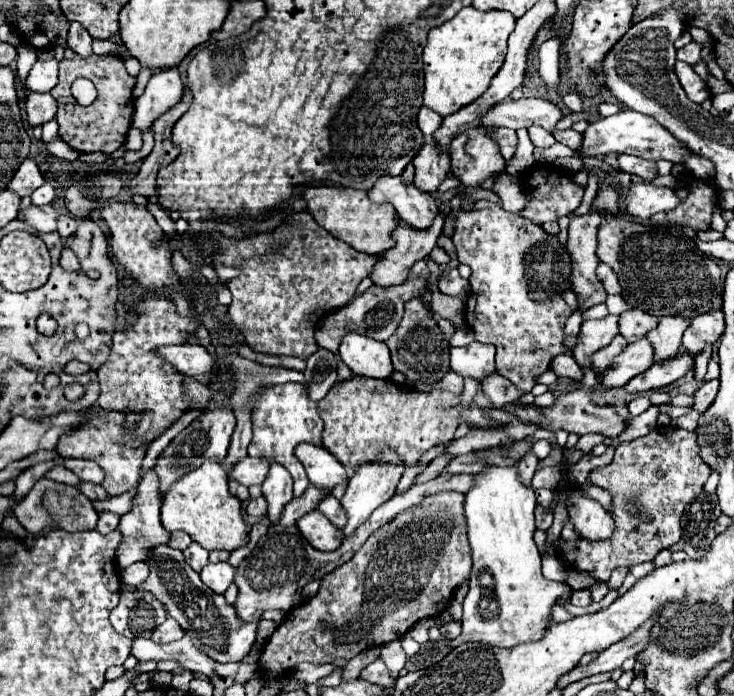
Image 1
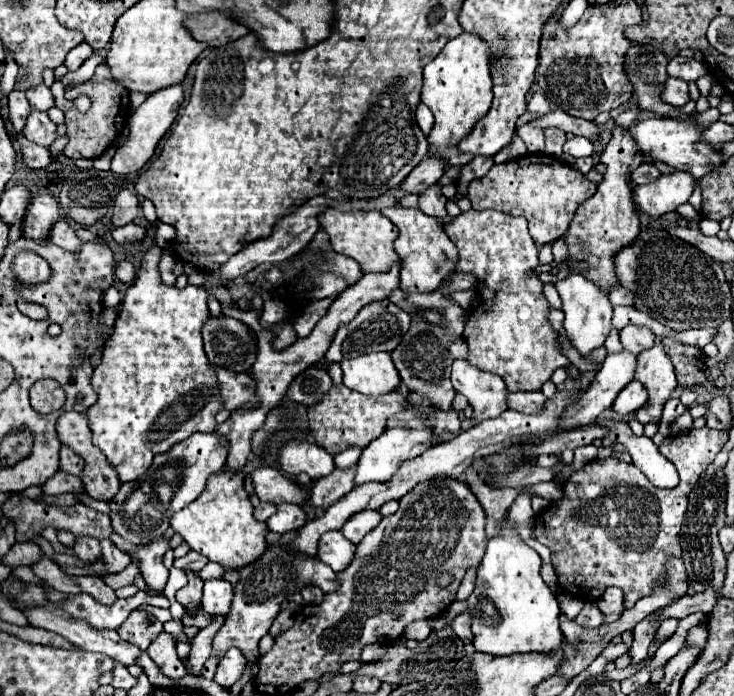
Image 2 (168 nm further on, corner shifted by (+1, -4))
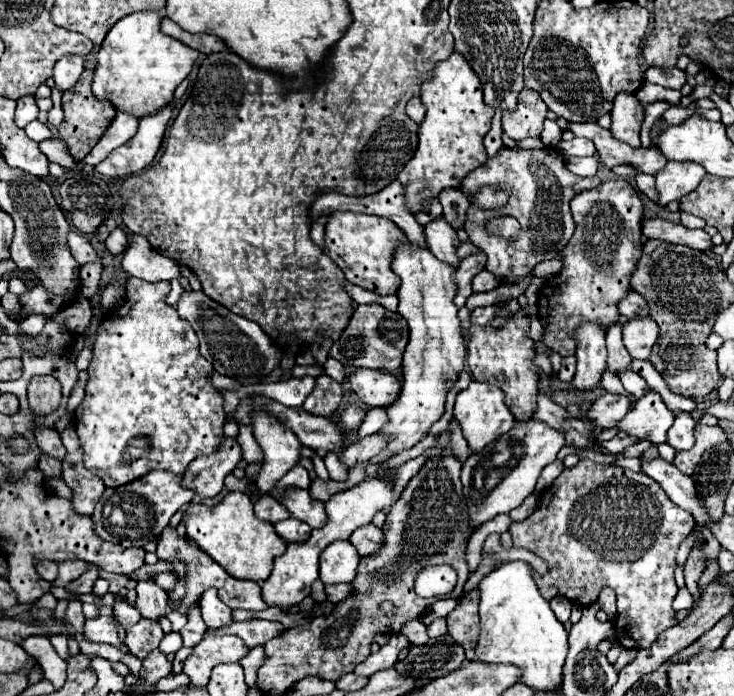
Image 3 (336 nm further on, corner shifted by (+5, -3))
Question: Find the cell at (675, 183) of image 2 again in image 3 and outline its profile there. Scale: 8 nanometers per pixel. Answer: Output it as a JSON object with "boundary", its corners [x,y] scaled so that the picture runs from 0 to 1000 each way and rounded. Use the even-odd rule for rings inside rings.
{"boundary":[[[911,231],[906,243],[901,243],[892,257],[895,257],[895,274],[898,274],[898,295],[909,295],[920,286],[933,283],[941,277],[955,257],[960,254],[960,240],[950,237],[944,231]]]}

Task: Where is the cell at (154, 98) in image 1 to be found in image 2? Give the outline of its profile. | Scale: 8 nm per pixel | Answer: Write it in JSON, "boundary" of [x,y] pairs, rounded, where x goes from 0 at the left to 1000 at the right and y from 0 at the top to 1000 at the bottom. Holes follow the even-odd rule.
{"boundary":[[[245,121],[238,124],[228,124],[219,126],[208,135],[200,138],[200,144],[184,155],[181,167],[176,170],[176,204],[165,213],[159,213],[154,233],[151,233],[151,244],[157,250],[181,250],[187,244],[192,244],[200,230],[208,224],[214,204],[222,198],[222,193],[230,187],[230,181],[236,178],[244,164],[244,152],[249,149],[249,126]]]}

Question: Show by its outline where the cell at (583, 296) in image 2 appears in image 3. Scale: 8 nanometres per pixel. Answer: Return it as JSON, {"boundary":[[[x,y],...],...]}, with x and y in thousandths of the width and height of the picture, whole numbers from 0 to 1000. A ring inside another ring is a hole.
{"boundary":[[[797,464],[786,473],[786,536],[781,542],[781,556],[786,562],[808,562],[816,556],[819,542],[827,530],[827,499],[824,478],[811,464]]]}

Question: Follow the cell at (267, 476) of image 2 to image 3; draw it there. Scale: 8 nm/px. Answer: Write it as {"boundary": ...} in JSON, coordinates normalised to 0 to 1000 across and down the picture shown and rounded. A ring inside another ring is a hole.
{"boundary":[[[394,703],[383,723],[394,731],[396,743],[416,749],[426,760],[432,760],[432,754],[443,754],[443,723],[424,717],[418,705]]]}

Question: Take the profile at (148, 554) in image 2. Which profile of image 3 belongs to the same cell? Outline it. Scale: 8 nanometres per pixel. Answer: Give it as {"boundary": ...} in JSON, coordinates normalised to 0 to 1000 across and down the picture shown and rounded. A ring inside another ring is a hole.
{"boundary":[[[206,832],[203,835],[189,835],[187,843],[184,843],[184,849],[187,849],[184,875],[192,881],[195,889],[217,892],[219,886],[228,884],[228,878],[230,878],[228,849],[222,849]]]}

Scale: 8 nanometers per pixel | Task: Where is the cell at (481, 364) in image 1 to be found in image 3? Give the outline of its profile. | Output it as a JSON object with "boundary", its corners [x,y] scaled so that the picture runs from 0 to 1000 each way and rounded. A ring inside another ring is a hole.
{"boundary":[[[642,547],[642,553],[623,568],[617,593],[634,622],[639,651],[655,651],[655,645],[661,645],[661,639],[672,636],[683,622],[691,622],[702,611],[696,591],[685,579],[685,562],[674,553],[653,550],[653,547]]]}

